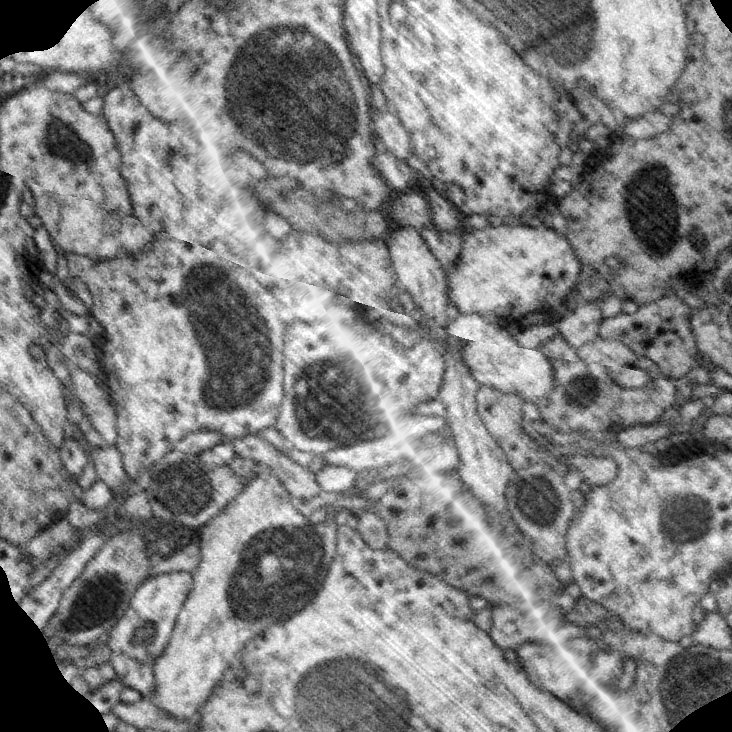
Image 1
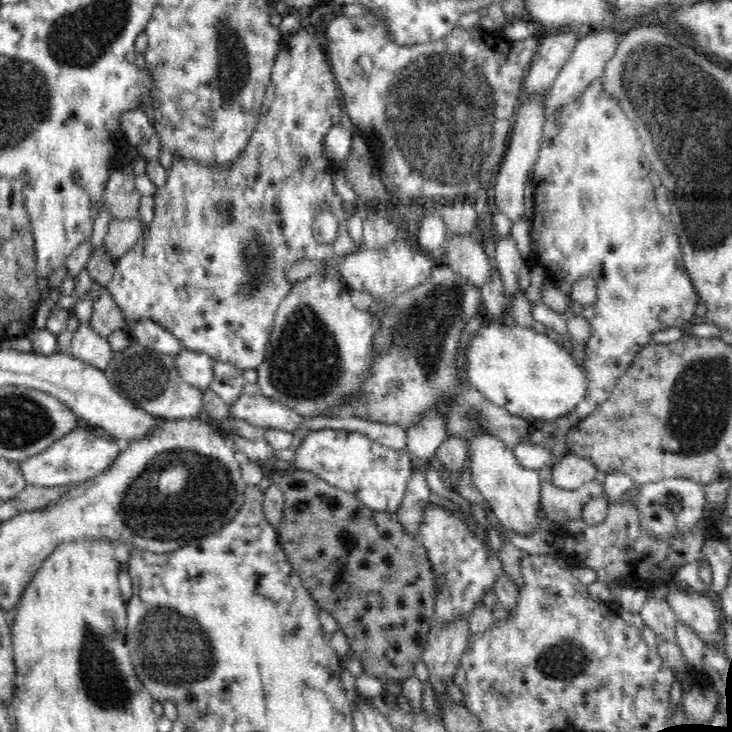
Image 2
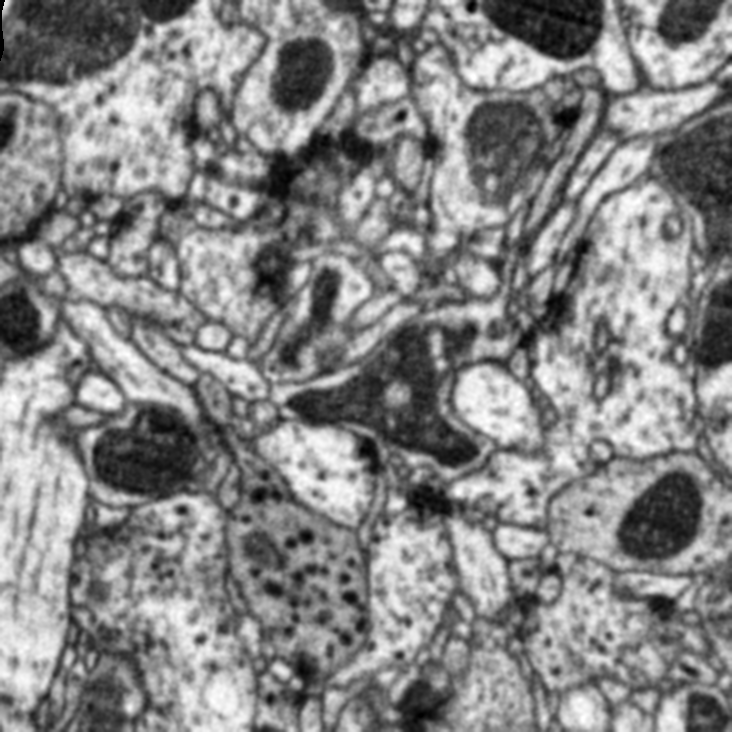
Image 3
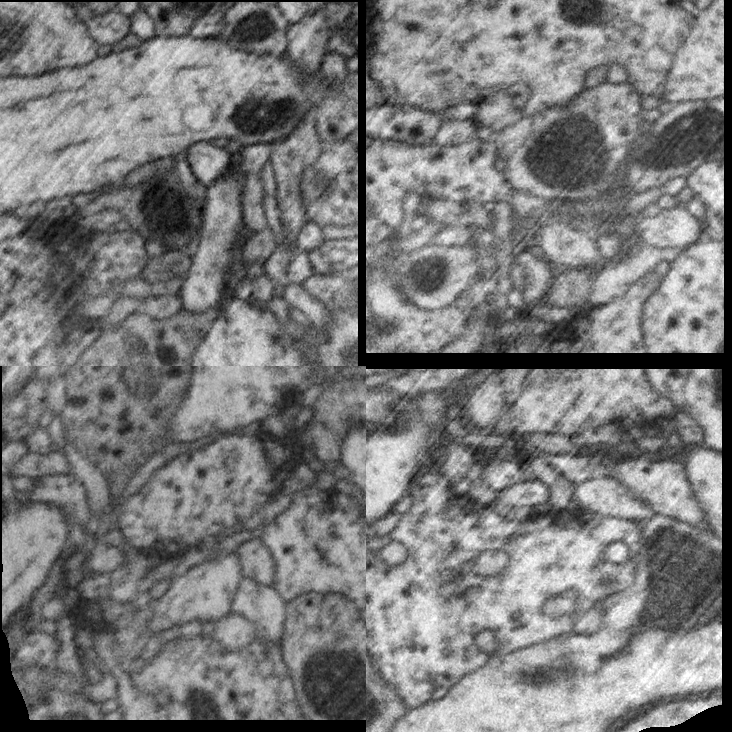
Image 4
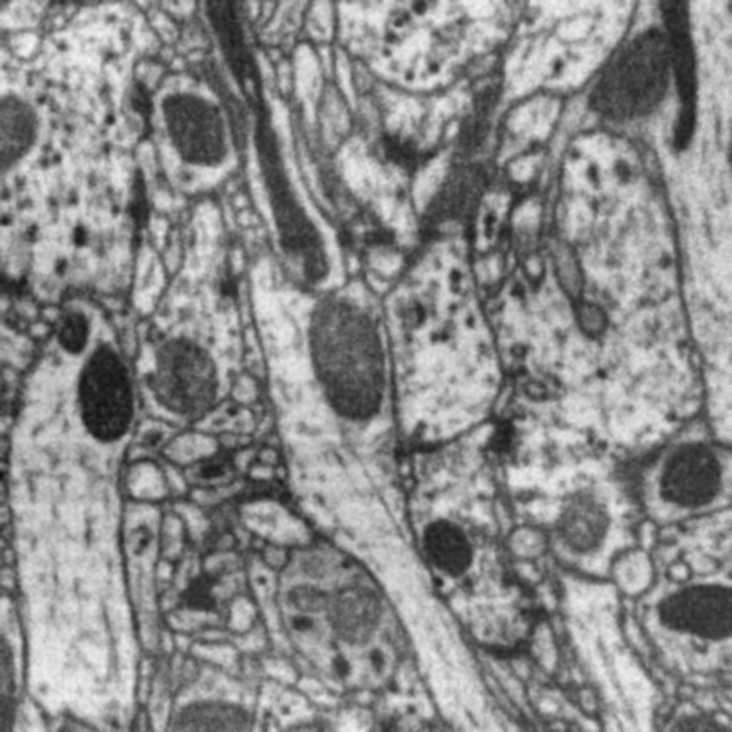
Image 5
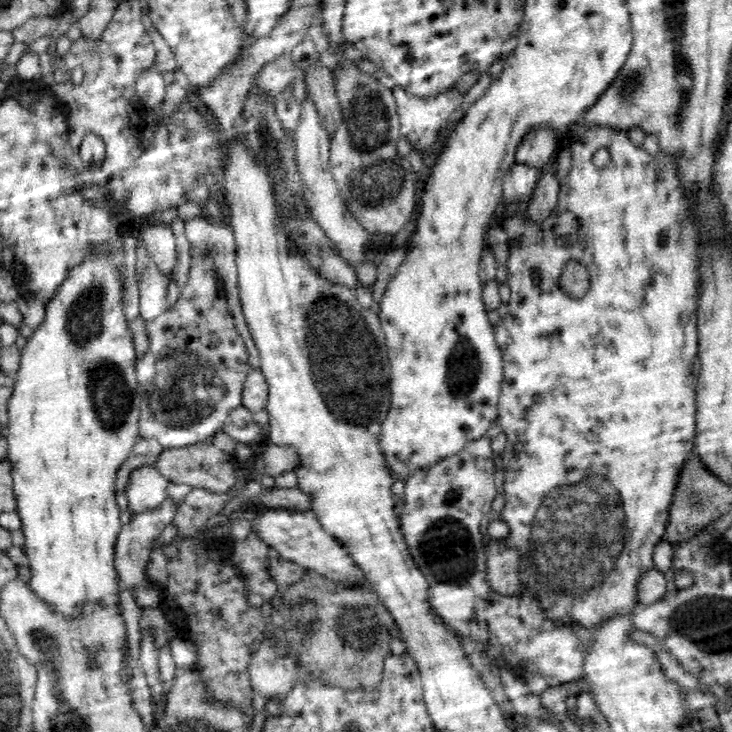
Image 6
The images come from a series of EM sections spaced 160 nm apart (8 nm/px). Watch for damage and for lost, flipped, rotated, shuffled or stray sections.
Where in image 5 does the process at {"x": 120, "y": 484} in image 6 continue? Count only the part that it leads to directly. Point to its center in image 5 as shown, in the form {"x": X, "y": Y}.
{"x": 151, "y": 434}

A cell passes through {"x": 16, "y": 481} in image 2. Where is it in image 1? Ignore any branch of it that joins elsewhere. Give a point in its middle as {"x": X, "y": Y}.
{"x": 133, "y": 673}

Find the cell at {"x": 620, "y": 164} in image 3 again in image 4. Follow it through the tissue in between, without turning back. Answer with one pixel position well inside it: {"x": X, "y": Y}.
{"x": 605, "y": 496}

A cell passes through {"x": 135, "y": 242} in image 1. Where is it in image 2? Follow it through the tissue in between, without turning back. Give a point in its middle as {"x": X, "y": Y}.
{"x": 211, "y": 51}

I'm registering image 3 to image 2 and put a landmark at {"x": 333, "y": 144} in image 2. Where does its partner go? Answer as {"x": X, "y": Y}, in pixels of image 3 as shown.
{"x": 394, "y": 143}

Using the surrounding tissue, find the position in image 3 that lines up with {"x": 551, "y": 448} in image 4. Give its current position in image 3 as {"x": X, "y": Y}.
{"x": 525, "y": 228}

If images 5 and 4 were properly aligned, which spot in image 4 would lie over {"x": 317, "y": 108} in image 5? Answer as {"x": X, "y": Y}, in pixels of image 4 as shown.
{"x": 601, "y": 253}

